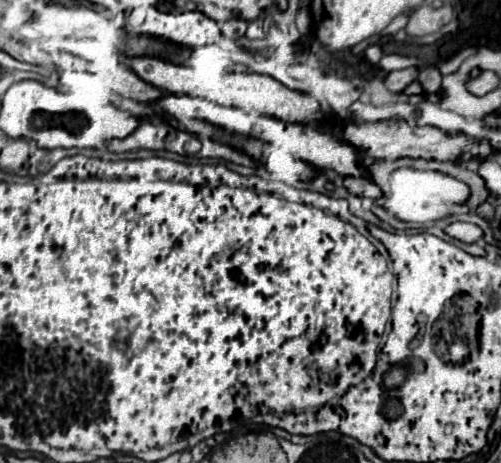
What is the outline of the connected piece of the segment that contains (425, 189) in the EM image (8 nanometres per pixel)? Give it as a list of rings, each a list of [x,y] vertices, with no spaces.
[[[397,168],[387,184],[377,184],[383,192],[383,196],[377,200],[381,208],[385,208],[389,214],[403,222],[435,222],[439,218],[449,216],[449,208],[463,206],[469,198],[467,184],[445,176],[441,172],[429,172],[429,170],[413,170],[413,168]]]

